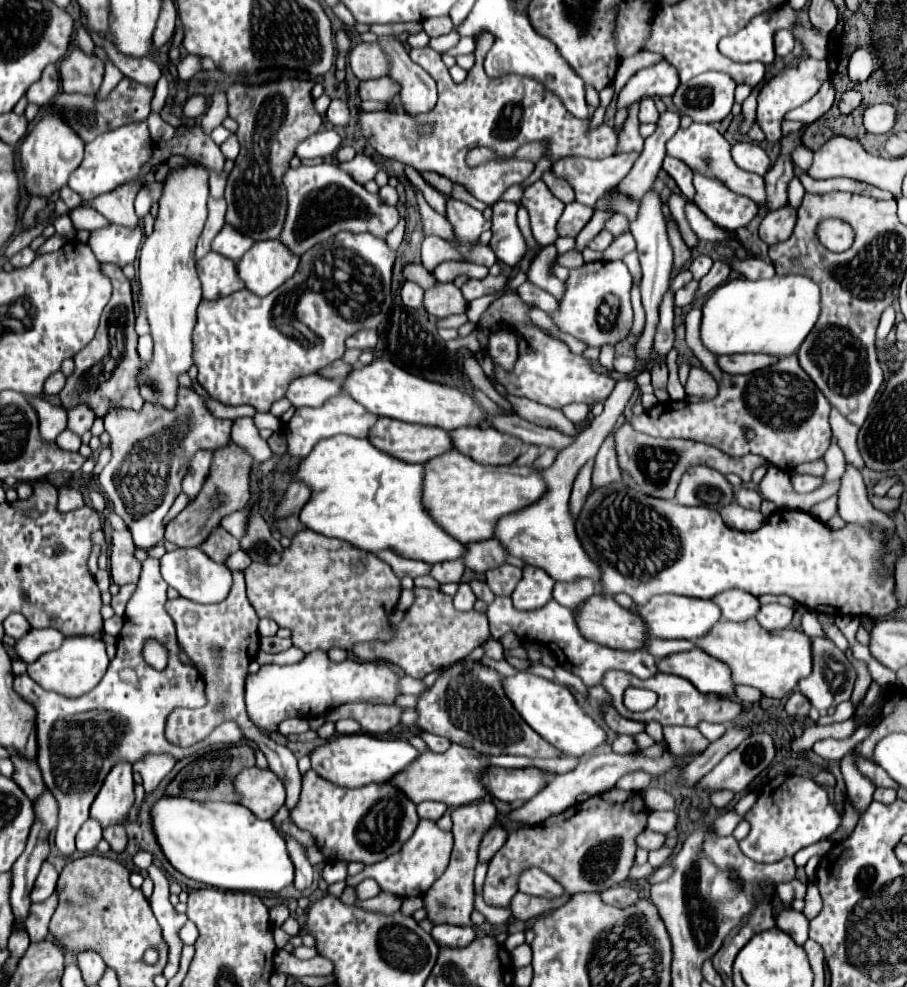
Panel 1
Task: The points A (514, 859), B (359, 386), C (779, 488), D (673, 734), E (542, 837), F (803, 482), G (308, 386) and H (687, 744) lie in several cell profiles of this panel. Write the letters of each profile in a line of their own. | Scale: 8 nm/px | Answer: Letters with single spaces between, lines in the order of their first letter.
A E
B
C
D H
F
G

